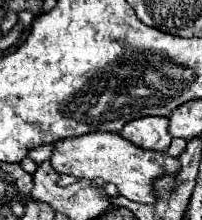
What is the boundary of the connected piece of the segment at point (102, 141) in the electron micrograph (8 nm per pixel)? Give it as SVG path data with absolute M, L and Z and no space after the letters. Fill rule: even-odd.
M85 133L81 137L67 137L53 143L51 165L59 175L73 175L77 179L103 179L119 187L119 195L137 201L137 203L153 203L153 181L161 175L179 171L179 161L161 151L145 151L135 147L131 141L123 139L117 133Z

